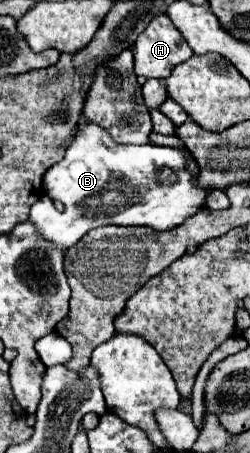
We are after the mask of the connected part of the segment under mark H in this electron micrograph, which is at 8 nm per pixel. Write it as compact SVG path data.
M157 16L137 36L133 46L135 74L143 78L167 78L173 68L193 56L187 40L173 26L169 16Z

